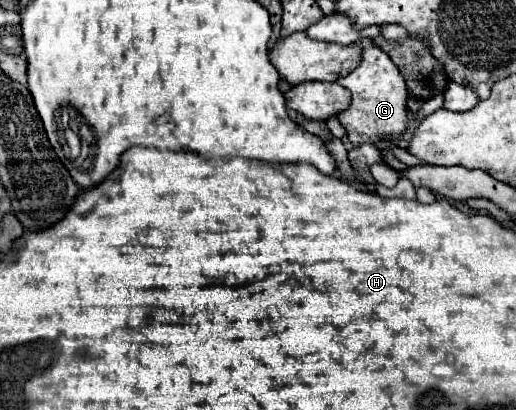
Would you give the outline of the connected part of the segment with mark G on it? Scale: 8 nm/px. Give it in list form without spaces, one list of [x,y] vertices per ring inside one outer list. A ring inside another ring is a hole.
[[[357,40],[355,42],[361,48],[361,62],[359,66],[347,74],[341,76],[337,82],[345,86],[351,94],[351,106],[345,112],[339,112],[337,118],[347,130],[349,140],[359,146],[363,142],[375,142],[383,138],[385,134],[401,134],[407,128],[407,86],[403,76],[399,74],[399,68],[391,62],[391,58],[371,40]]]

